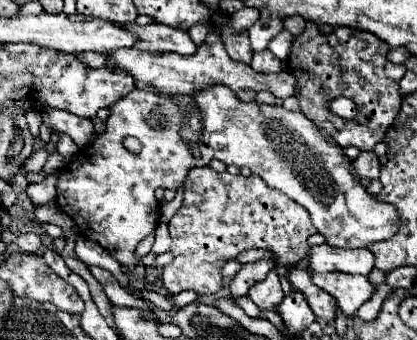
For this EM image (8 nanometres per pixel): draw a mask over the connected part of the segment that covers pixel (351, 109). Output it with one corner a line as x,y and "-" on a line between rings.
347,98
331,100
331,102
329,102
329,110
333,110
333,114
343,116
343,118
351,118
351,116
355,114
355,106
353,106
353,102
347,100

